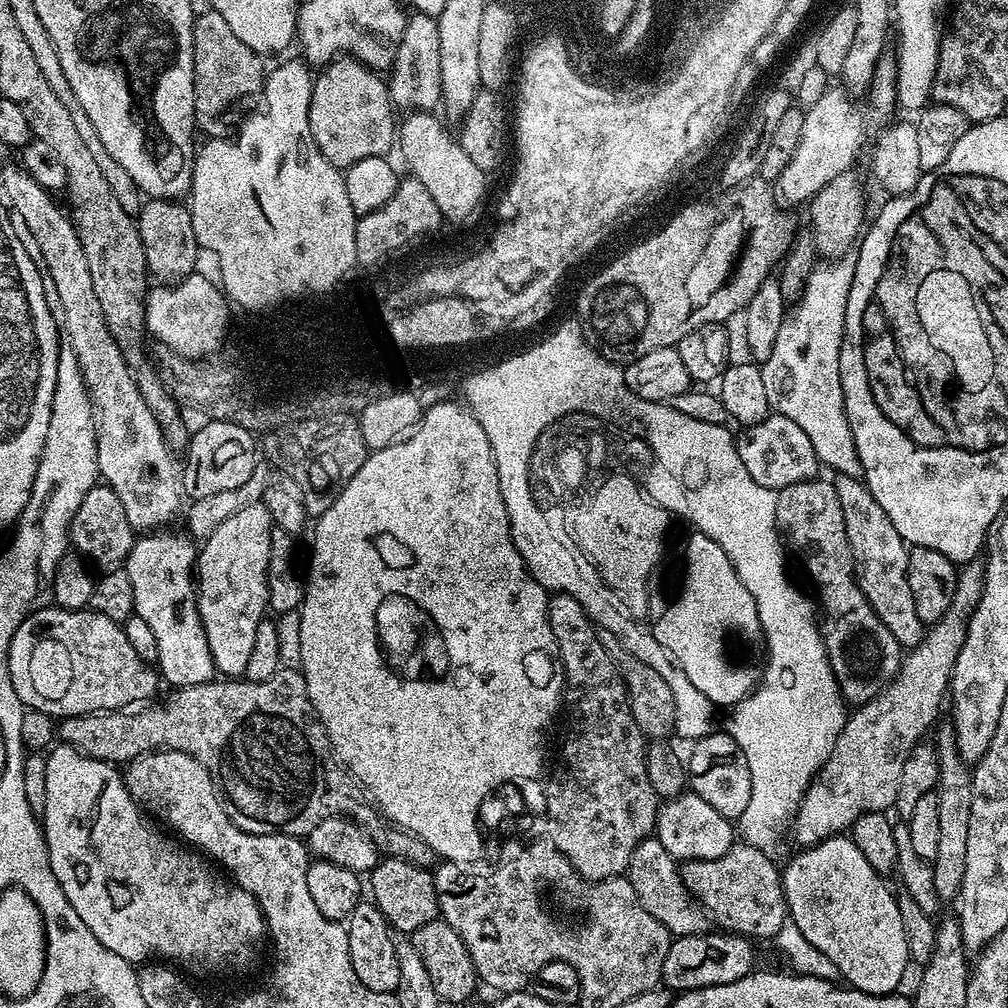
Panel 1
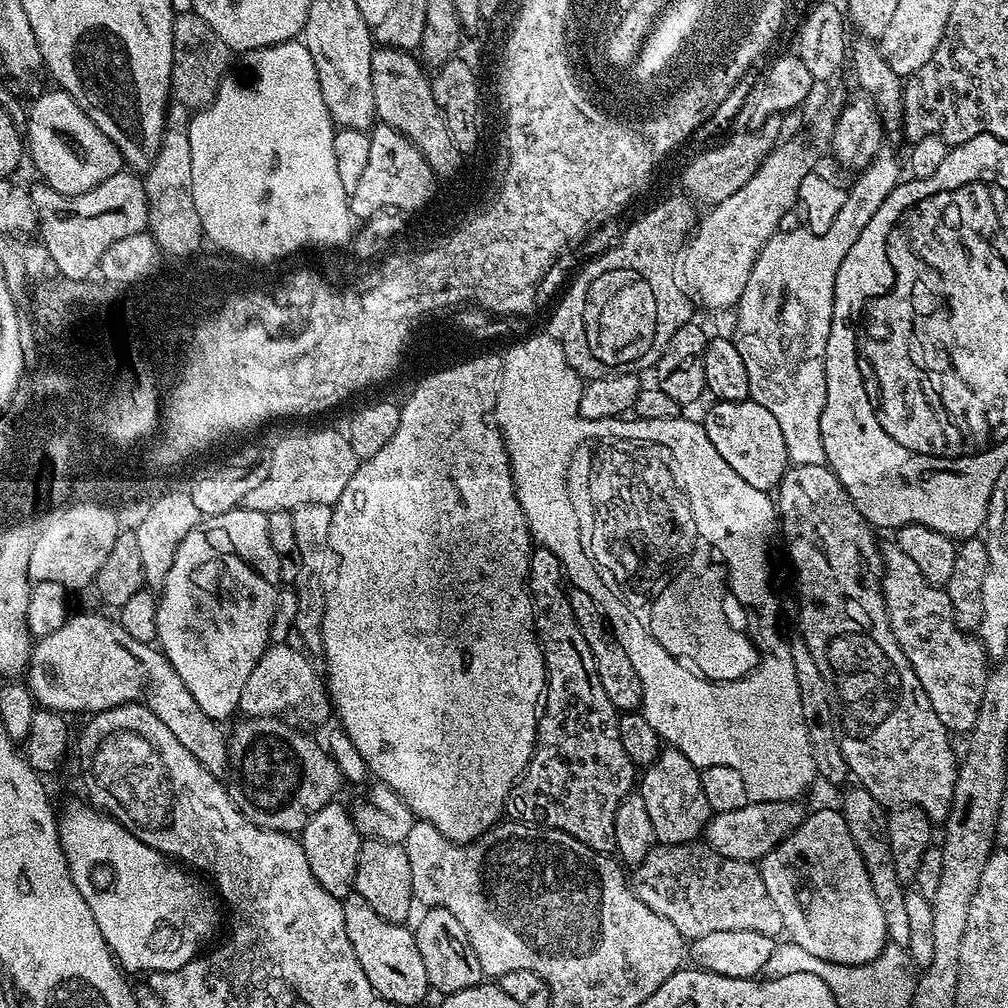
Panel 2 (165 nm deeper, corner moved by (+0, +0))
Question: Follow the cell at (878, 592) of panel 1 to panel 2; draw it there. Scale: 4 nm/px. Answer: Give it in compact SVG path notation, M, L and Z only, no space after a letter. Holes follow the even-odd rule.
M888 542L884 548L882 587L890 630L898 646L902 646L902 654L906 654L914 674L918 674L918 682L922 682L934 714L942 718L949 733L971 732L988 681L988 651L975 635L957 626L954 606L945 589L926 582L922 570L894 542Z

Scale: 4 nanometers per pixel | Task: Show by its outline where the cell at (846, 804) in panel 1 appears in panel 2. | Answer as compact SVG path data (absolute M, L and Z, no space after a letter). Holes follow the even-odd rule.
M752 800L742 810L715 813L702 836L709 848L726 858L758 862L781 844L804 821L805 815L806 808L796 800Z

